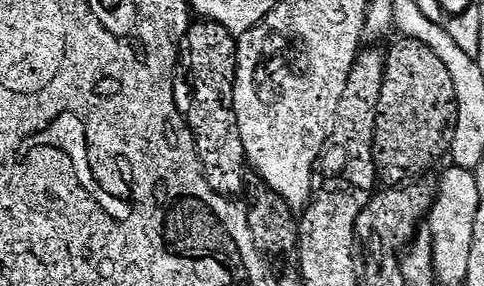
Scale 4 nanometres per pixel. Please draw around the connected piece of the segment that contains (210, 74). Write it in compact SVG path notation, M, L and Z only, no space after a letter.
M192 21L185 39L185 62L191 65L191 86L195 89L195 95L191 98L191 111L188 109L185 117L191 128L191 135L195 137L195 150L199 153L207 182L218 194L228 196L239 196L244 193L249 173L245 144L241 140L241 132L237 128L237 116L235 115L235 73L237 72L238 55L239 47L236 35L231 34L216 22Z

